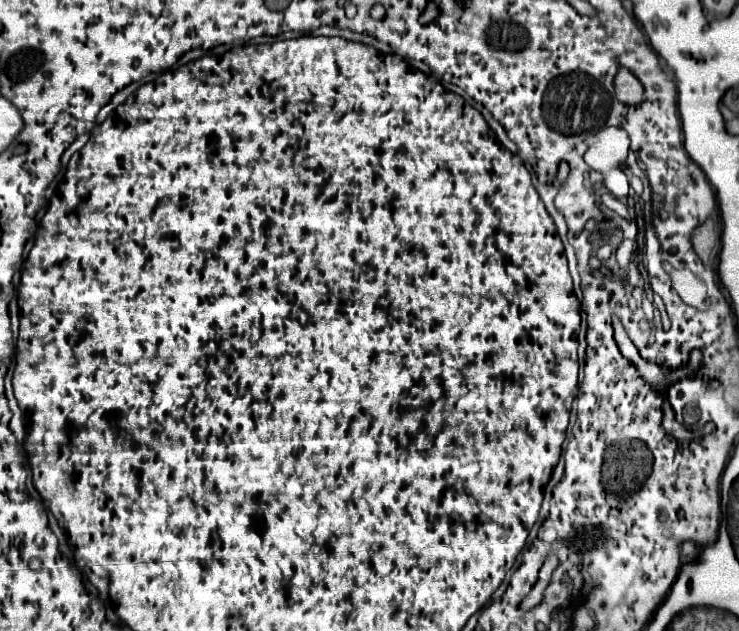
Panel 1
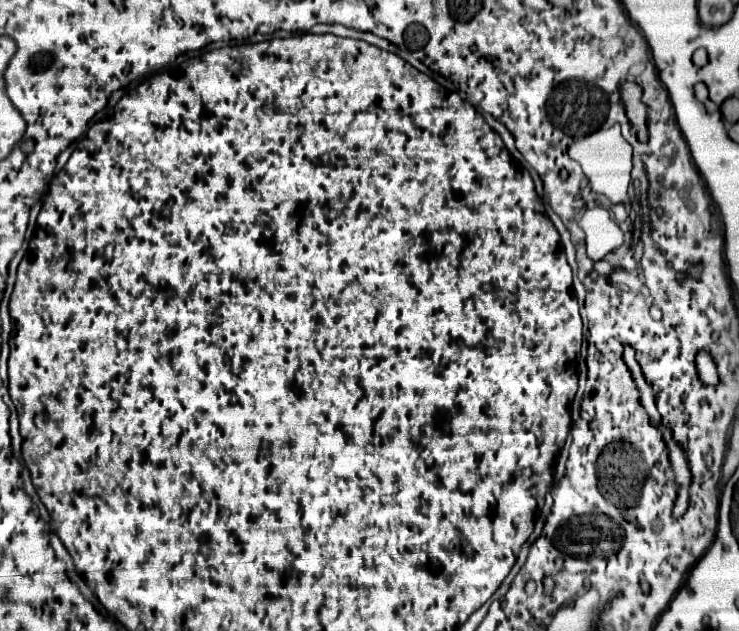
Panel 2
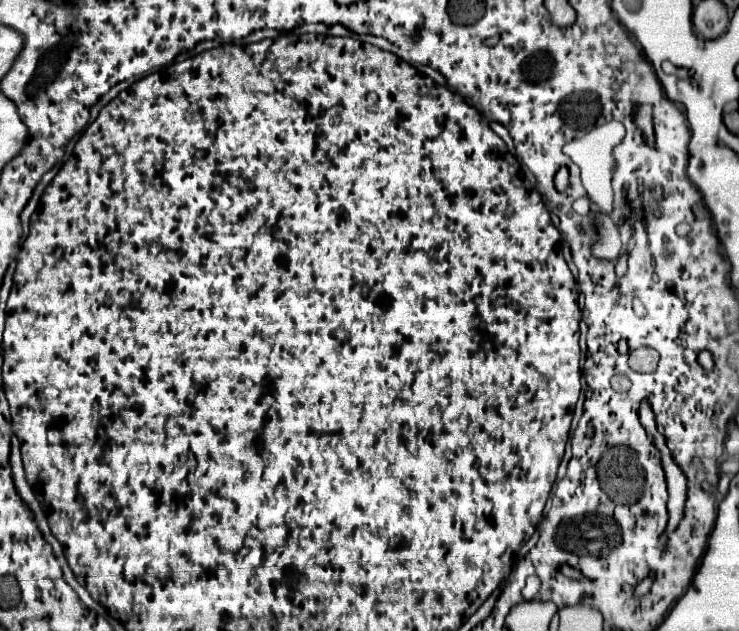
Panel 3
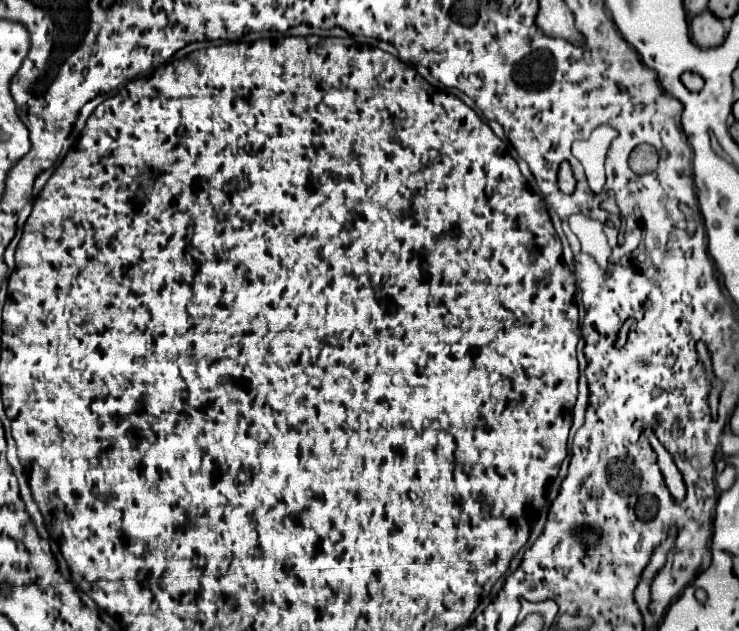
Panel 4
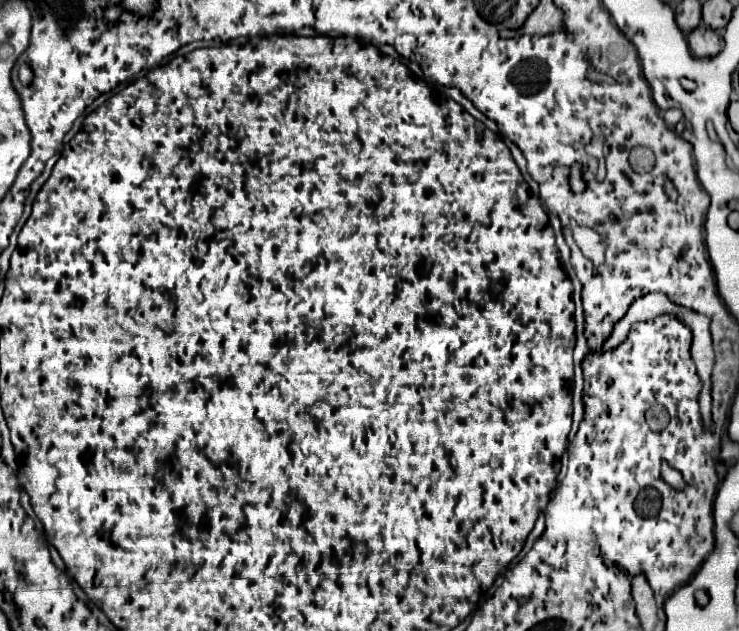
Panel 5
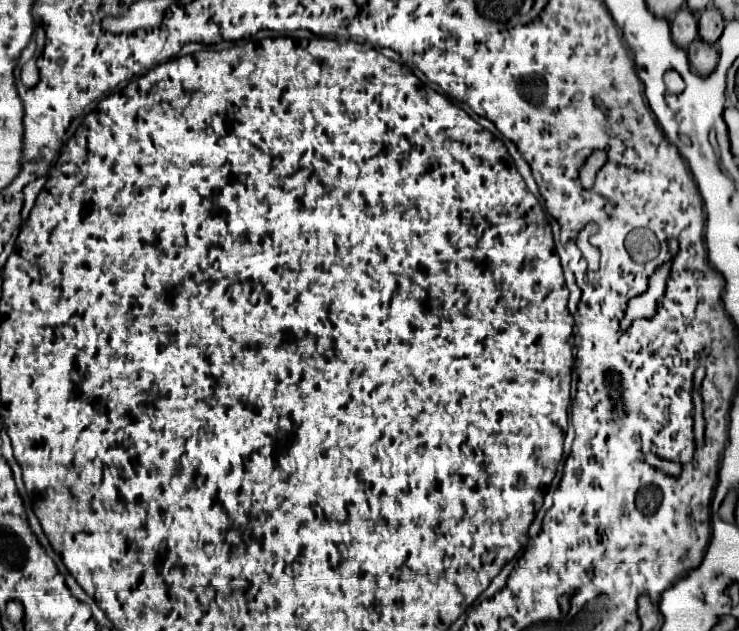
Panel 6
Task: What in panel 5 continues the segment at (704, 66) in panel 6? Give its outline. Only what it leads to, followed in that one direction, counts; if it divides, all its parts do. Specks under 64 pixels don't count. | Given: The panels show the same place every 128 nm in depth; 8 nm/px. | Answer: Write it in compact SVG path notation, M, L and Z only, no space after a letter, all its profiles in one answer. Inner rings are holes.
M700 24L688 34L688 46L696 58L704 58L718 54L722 48L722 40L716 30L708 28L706 24Z

